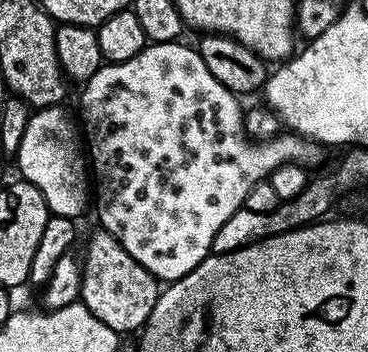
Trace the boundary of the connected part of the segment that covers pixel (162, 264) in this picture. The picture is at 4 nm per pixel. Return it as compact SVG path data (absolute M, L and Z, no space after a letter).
M180 40L153 42L130 60L102 64L98 72L94 72L94 76L90 76L90 80L83 83L81 90L84 91L80 94L80 114L78 113L79 121L82 123L82 134L86 139L86 154L90 159L90 170L94 175L94 210L96 206L96 214L100 217L99 225L115 236L118 244L122 244L122 248L126 248L126 252L130 252L130 256L134 256L134 260L138 260L138 264L146 268L146 272L150 272L164 284L176 282L182 276L186 276L191 270L198 268L198 264L202 264L204 258L213 253L212 245L218 228L222 228L222 224L226 224L226 220L230 220L234 212L245 209L247 202L244 201L255 192L256 185L263 178L264 181L271 179L274 168L282 168L282 164L291 162L305 168L313 168L312 166L319 164L320 150L322 151L321 143L291 132L281 132L275 138L263 140L249 138L244 133L241 99L231 94L222 84L218 84L214 76L210 76L210 68L202 64L199 49L192 47L191 50L182 43L183 41Z

